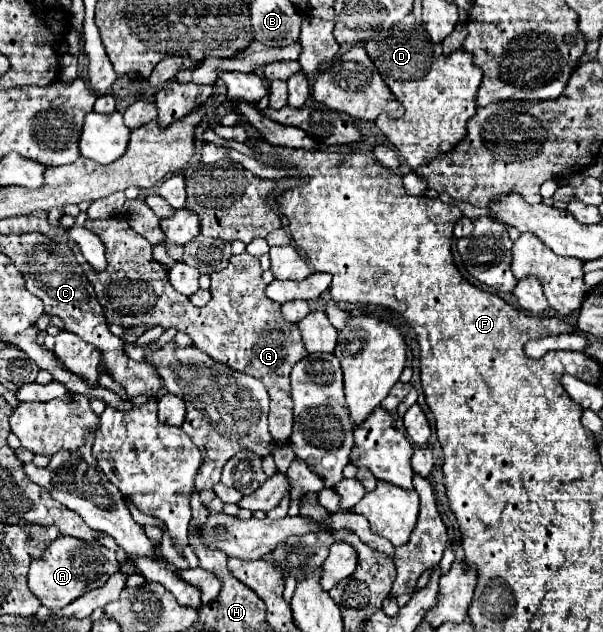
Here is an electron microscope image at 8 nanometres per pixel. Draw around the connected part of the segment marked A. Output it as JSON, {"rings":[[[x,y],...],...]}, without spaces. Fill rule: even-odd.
{"rings":[[[60,535],[40,559],[32,561],[28,571],[28,587],[42,601],[44,607],[60,609],[72,603],[74,599],[82,597],[84,593],[102,587],[108,581],[108,577],[118,569],[120,563],[116,559],[116,553],[106,549],[104,545],[88,545],[86,541],[80,541],[76,537]]]}

